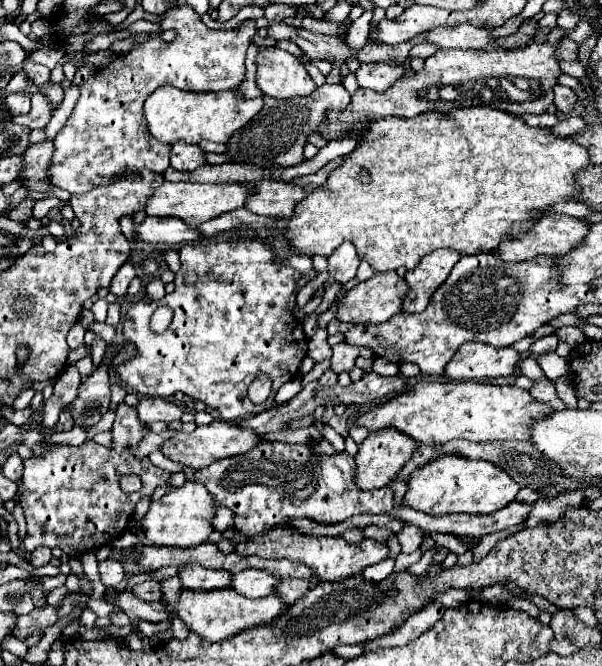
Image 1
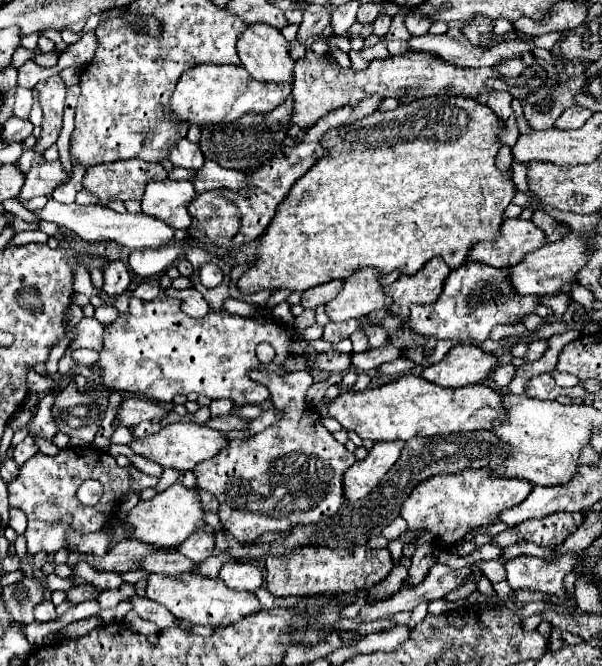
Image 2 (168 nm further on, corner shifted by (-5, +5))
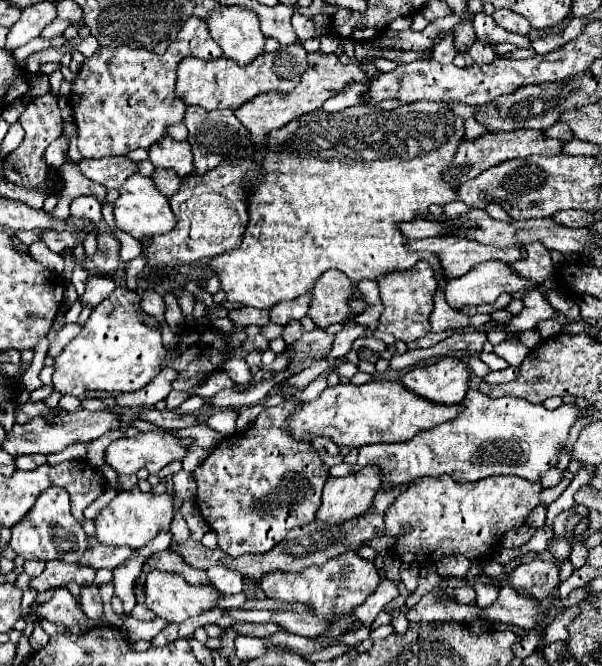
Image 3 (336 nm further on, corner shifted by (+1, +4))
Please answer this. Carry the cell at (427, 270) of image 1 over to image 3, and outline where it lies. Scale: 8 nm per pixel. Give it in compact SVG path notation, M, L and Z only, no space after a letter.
M426 260L416 262L416 266L400 272L390 272L378 278L380 300L382 300L382 316L378 320L378 330L394 334L402 342L414 342L430 332L430 312L434 310L434 294L436 294L436 278L434 270Z

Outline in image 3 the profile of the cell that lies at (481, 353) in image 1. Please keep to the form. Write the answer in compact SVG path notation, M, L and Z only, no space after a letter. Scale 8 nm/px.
M442 358L432 366L408 370L400 382L428 402L452 406L460 404L468 392L468 370L458 358Z

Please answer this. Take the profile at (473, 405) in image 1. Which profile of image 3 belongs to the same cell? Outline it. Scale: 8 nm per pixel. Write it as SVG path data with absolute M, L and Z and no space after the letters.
M372 380L362 386L340 382L334 388L328 386L316 400L302 402L302 406L296 408L296 412L288 420L286 430L296 440L312 442L318 436L326 436L336 446L360 448L364 444L376 444L376 442L408 442L420 430L428 430L430 426L448 422L458 412L460 404L432 406L432 402L424 402L424 398L416 398L410 390L404 390L400 382Z

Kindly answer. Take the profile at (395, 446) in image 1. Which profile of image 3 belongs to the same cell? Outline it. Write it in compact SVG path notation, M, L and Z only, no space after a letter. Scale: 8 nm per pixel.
M364 470L364 474L350 474L344 478L328 478L314 522L340 526L362 516L376 496L376 486L380 486L376 470Z

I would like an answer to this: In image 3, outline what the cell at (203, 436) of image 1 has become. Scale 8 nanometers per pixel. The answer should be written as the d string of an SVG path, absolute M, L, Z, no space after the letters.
M140 432L134 438L122 436L104 450L104 462L118 474L136 474L140 468L158 474L172 460L182 460L184 456L186 448L168 432Z

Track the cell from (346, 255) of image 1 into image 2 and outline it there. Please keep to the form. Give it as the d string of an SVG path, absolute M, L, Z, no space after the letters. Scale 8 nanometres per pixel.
M332 279L324 285L318 285L318 287L312 287L308 289L306 293L302 293L302 307L306 309L316 309L320 303L328 303L336 297L336 293L342 289L342 283L344 279Z

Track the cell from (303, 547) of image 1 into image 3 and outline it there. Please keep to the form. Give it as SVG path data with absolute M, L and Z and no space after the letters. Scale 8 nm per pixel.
M354 552L340 554L328 560L322 566L310 566L304 572L296 574L266 574L260 582L266 598L288 602L288 604L304 604L314 610L314 614L322 616L324 620L332 620L336 616L348 616L356 606L360 606L380 584L378 570L374 562L362 560Z

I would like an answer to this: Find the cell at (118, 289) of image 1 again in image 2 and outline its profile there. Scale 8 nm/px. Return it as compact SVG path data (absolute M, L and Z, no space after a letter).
M112 261L104 271L104 291L110 295L120 295L130 285L130 271L122 261Z

